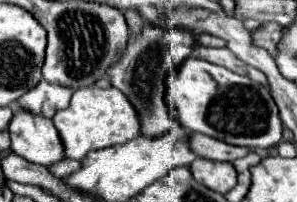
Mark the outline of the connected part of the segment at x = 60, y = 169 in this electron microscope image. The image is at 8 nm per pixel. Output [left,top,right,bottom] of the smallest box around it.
[50,159,80,177]

